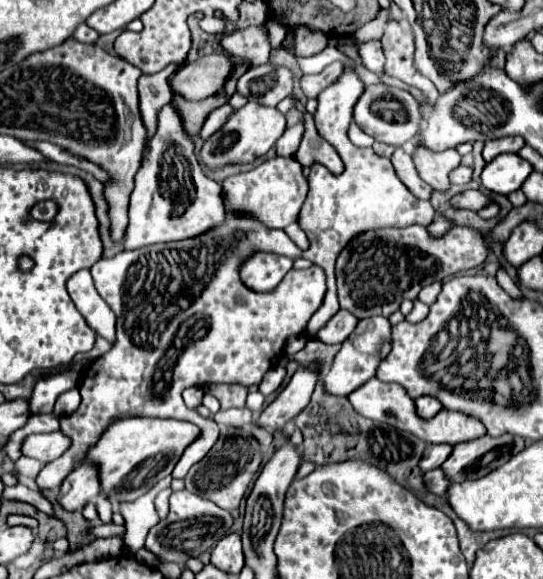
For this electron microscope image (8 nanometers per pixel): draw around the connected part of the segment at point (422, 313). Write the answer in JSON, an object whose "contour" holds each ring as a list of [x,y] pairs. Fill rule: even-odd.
{"contour":[[[415,301],[413,311],[411,311],[405,319],[411,321],[411,323],[421,323],[421,321],[427,317],[427,313],[429,313],[429,307],[427,307],[425,303],[421,303],[421,301]]]}

